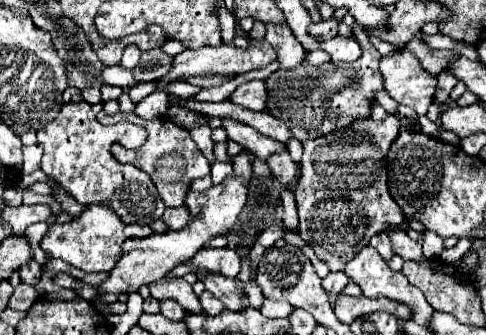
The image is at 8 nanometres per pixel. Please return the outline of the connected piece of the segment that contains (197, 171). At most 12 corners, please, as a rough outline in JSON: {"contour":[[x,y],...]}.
{"contour":[[96,115],[148,131],[138,149],[112,145],[120,163],[140,167],[166,207],[184,205],[188,183],[210,175],[190,133],[168,119]]}

